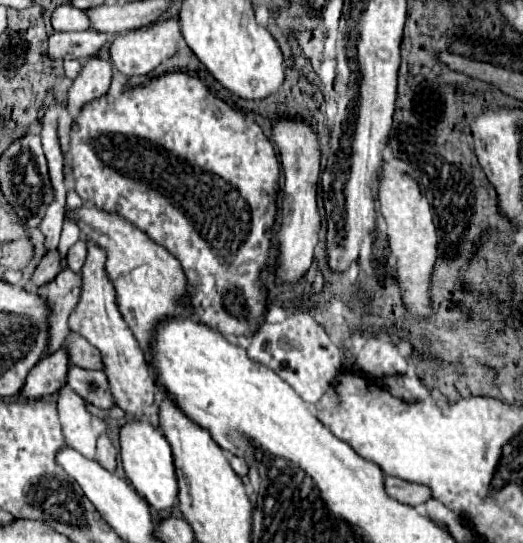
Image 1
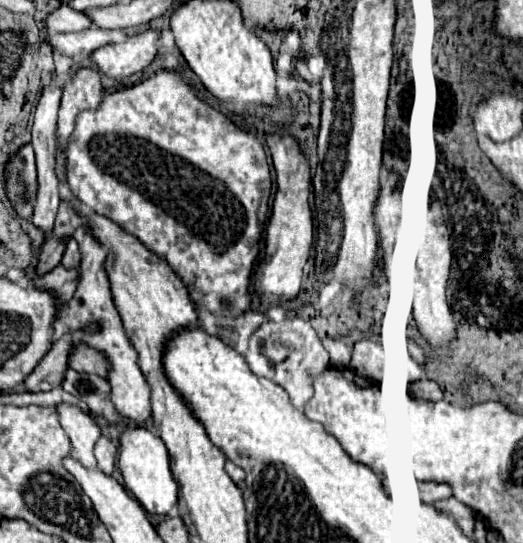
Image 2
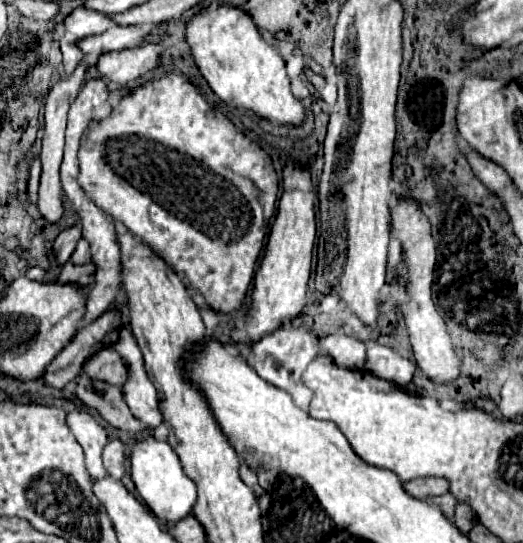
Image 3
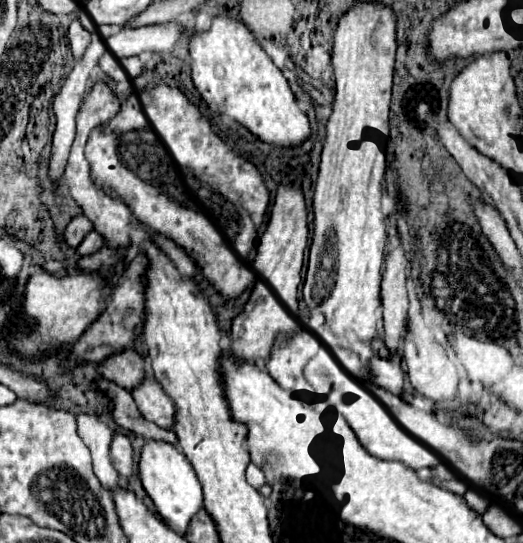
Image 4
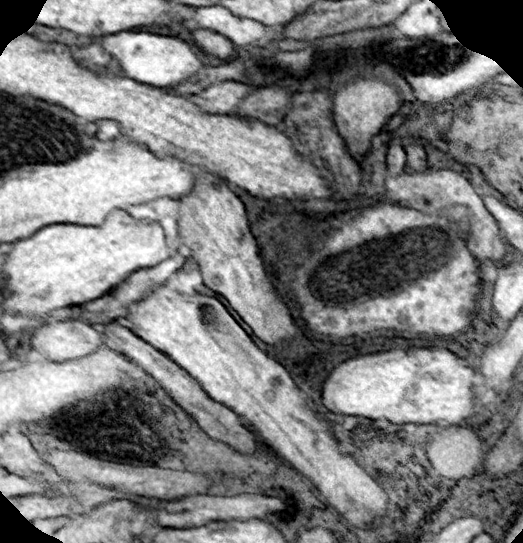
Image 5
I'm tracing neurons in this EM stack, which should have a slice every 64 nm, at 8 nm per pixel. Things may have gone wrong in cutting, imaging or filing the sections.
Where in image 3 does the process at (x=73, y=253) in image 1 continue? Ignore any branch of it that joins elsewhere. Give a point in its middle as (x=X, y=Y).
(x=82, y=255)

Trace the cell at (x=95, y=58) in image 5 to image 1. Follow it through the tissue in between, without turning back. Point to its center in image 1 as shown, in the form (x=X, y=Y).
(x=177, y=533)

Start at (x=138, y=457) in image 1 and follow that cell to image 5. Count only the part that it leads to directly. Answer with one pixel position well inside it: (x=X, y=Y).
(x=152, y=60)

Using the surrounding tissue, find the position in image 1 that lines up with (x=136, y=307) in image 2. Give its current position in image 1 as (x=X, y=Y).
(x=142, y=307)

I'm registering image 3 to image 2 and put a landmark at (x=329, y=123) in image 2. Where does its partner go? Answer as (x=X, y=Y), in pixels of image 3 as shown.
(x=338, y=123)

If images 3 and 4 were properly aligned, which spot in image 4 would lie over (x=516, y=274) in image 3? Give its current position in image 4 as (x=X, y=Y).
(x=512, y=278)

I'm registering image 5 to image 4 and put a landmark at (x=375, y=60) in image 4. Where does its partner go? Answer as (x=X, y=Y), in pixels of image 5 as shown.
(x=346, y=501)

